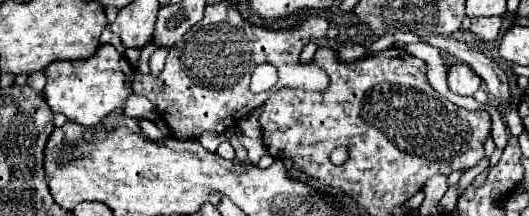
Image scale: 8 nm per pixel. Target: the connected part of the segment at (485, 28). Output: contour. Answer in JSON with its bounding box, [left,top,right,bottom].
[470,16,502,42]

